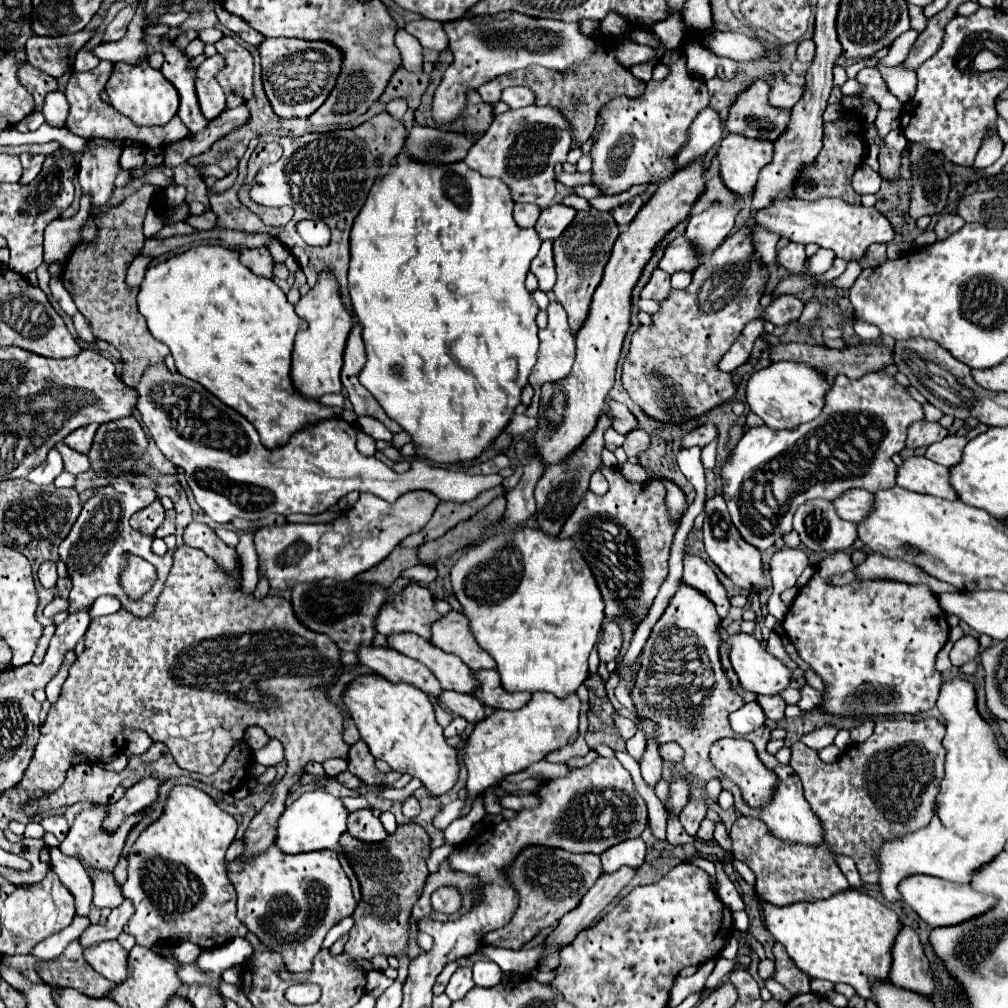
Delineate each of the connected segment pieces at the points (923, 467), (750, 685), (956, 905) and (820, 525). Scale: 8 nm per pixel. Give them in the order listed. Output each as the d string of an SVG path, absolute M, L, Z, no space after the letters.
M913 456L903 462L903 466L897 470L897 486L945 500L959 498L951 486L949 468L935 464L925 456Z
M735 634L727 640L731 644L731 664L745 690L759 696L777 696L791 682L791 670L771 656L753 636Z
M909 876L909 880L901 882L901 894L903 894L903 902L909 904L921 916L921 920L925 920L931 928L957 926L965 920L985 914L997 904L995 896L975 892L969 884L957 884L935 876Z
M809 500L797 508L793 528L803 546L813 552L849 550L857 540L857 524L837 516L831 500Z

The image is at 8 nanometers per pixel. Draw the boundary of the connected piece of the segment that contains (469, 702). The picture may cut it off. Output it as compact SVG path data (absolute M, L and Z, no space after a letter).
M445 690L439 698L453 714L465 718L471 726L475 726L477 722L481 722L485 718L483 714L483 706L481 702L475 698L475 696L465 696L465 694L459 694L459 692L453 692L453 690Z

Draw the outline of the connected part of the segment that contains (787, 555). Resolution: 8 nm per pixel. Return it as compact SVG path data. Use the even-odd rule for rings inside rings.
M779 548L775 550L775 554L769 560L769 572L771 572L771 580L773 580L773 594L769 598L769 614L773 614L777 620L783 620L787 606L783 604L783 600L779 598L783 590L795 586L797 578L801 576L801 572L809 566L809 558L803 550L799 548Z

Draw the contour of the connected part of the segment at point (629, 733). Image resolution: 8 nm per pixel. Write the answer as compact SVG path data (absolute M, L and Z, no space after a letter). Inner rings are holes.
M615 716L615 726L617 726L617 730L619 730L619 734L621 734L623 740L633 738L635 732L637 732L635 724L629 718L623 718L623 716Z

